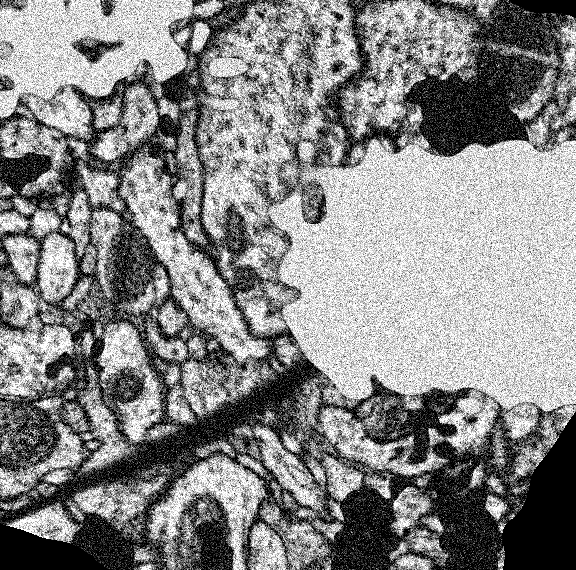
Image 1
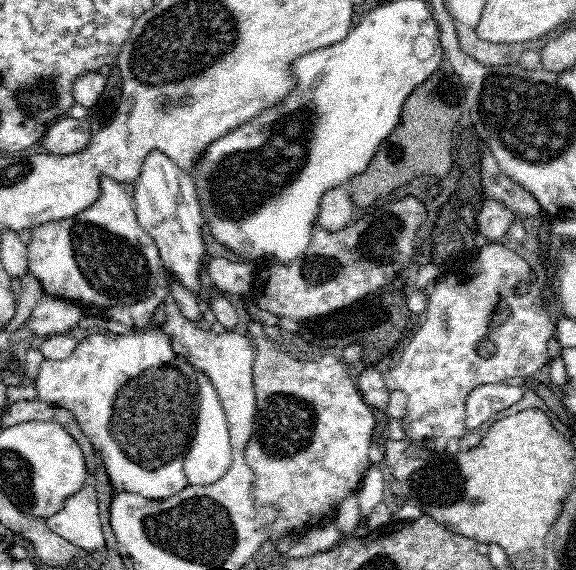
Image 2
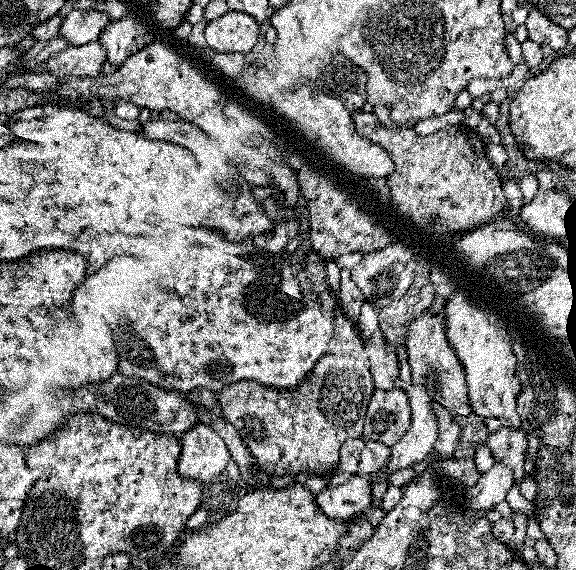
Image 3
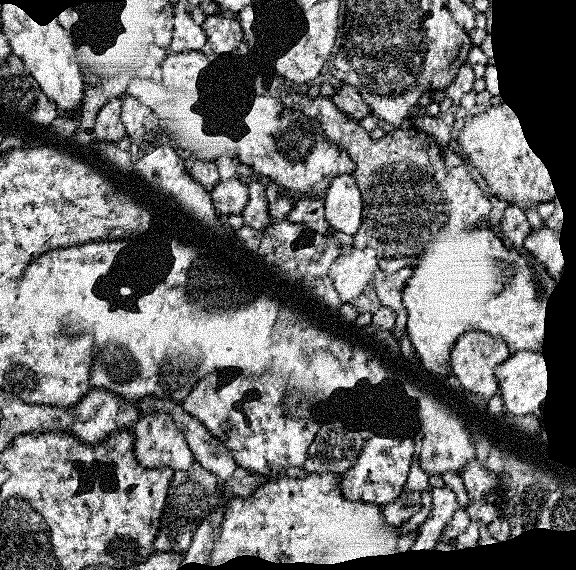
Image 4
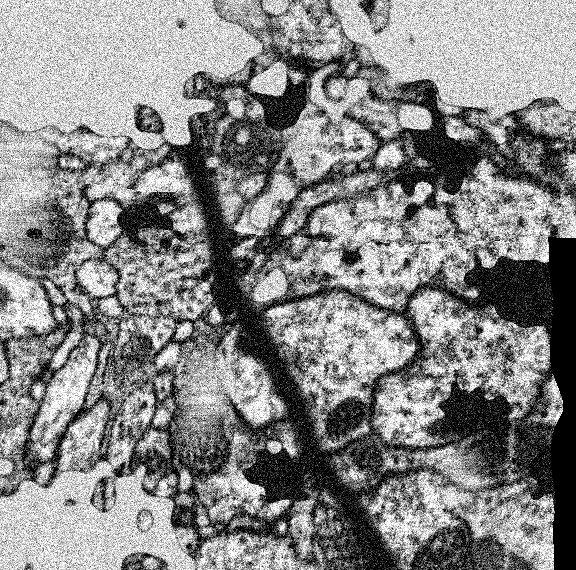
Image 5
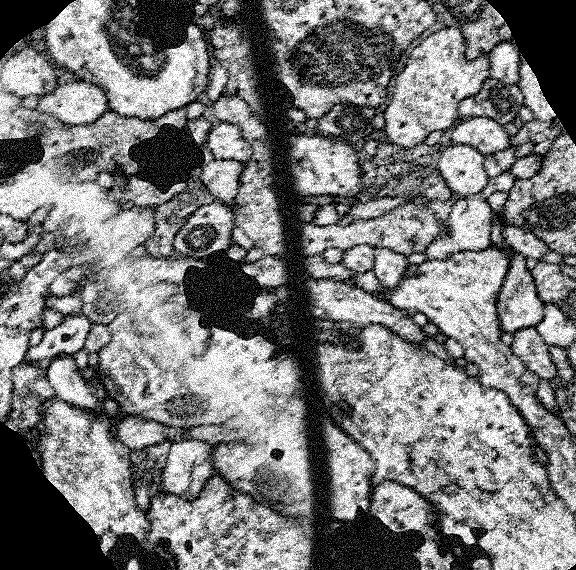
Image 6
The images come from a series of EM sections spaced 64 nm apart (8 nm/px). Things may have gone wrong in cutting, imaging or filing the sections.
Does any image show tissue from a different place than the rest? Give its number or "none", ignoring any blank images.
2

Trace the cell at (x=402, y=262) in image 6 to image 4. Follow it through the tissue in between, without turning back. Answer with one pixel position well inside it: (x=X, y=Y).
(x=206, y=174)

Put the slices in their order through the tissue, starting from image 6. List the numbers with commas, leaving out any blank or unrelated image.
6, 3, 5, 1, 4

